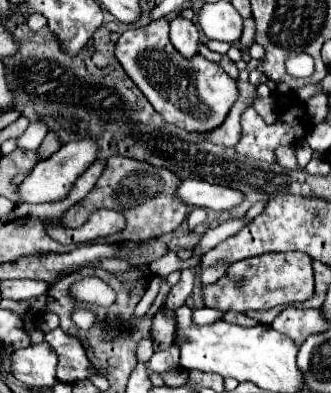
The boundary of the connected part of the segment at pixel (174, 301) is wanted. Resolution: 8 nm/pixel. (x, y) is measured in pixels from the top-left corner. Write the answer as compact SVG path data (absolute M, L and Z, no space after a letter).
M190 267L190 269L184 269L182 271L182 277L180 281L172 287L168 299L166 299L166 307L168 309L178 309L180 305L184 305L184 301L188 299L188 295L192 293L192 279L196 277L196 267Z

